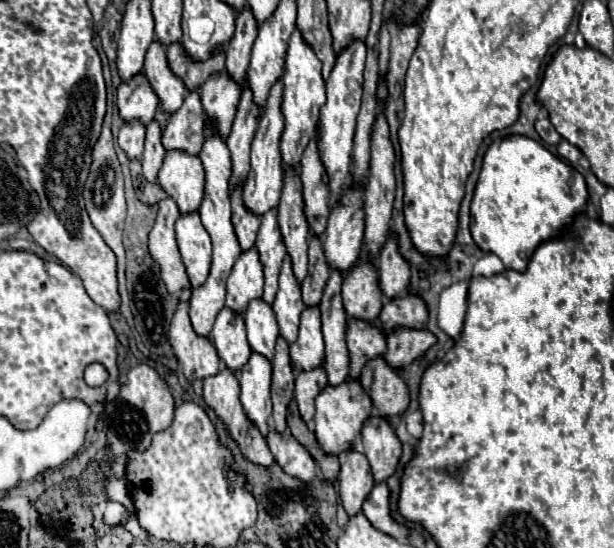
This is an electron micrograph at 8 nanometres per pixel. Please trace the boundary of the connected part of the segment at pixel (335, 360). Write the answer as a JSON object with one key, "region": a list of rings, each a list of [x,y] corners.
{"region":[[[333,269],[331,277],[325,285],[321,307],[323,319],[323,337],[325,337],[325,369],[329,377],[329,385],[339,385],[349,375],[349,353],[345,343],[347,331],[347,313],[341,299],[341,271]]]}

